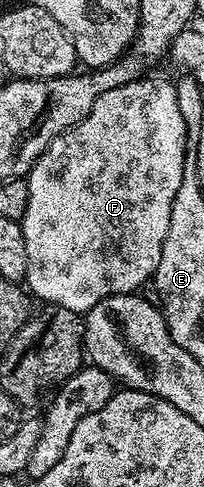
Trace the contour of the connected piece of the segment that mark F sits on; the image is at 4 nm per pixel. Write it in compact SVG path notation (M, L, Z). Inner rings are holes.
M142 78L115 86L115 90L107 90L99 94L95 106L91 106L91 114L83 118L74 128L69 128L63 134L59 134L43 150L43 154L33 164L27 177L27 210L20 218L20 226L23 230L23 242L27 246L27 270L24 283L28 291L34 297L37 296L49 306L60 306L80 312L82 314L91 311L99 302L103 302L108 296L127 296L141 290L153 279L153 272L159 266L159 254L163 254L163 238L167 234L167 225L171 222L171 202L175 202L175 190L179 190L179 182L183 182L183 166L185 165L185 143L187 142L187 126L183 122L183 116L179 110L179 99L176 97L174 81L149 80Z

